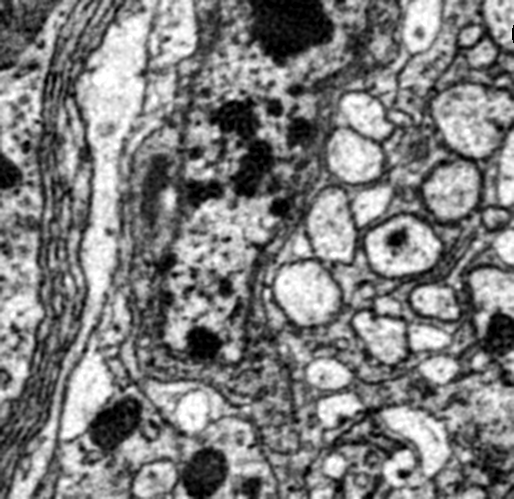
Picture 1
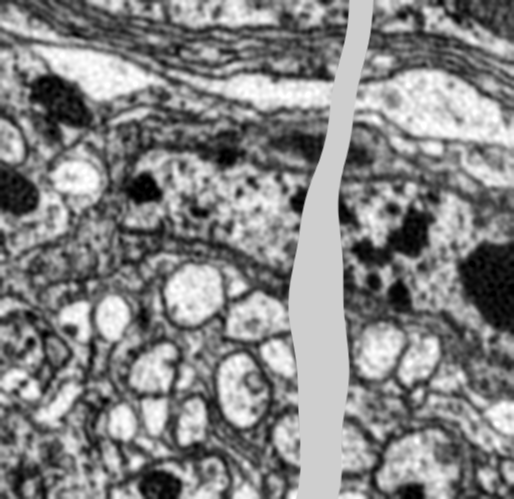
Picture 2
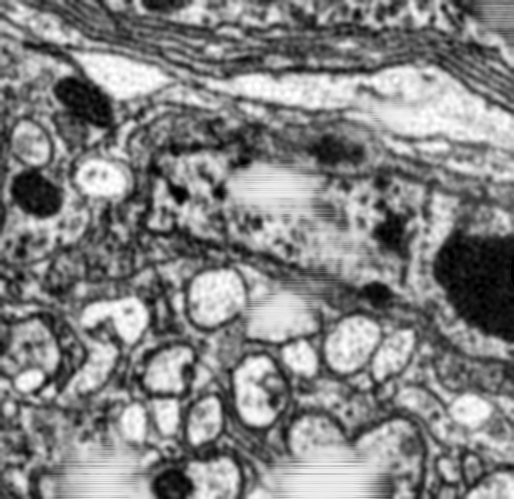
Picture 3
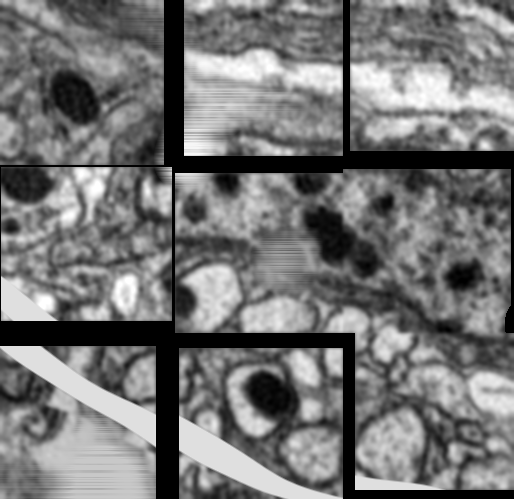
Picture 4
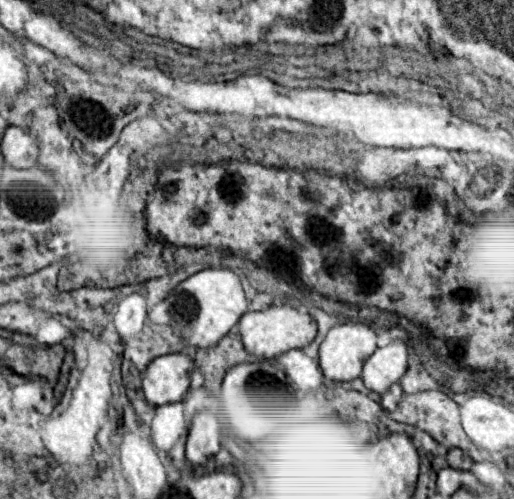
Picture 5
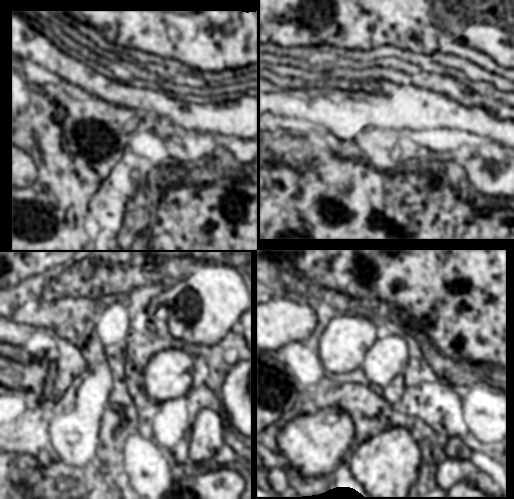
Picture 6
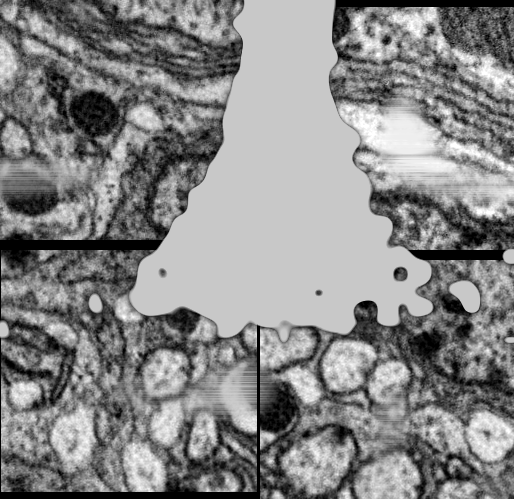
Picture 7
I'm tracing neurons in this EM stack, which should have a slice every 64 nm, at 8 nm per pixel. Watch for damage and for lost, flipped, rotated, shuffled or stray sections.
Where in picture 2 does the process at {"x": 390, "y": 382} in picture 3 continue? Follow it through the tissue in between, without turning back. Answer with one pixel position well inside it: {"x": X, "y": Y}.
{"x": 416, "y": 399}

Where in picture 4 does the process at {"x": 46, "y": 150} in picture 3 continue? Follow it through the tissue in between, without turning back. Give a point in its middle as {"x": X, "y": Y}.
{"x": 8, "y": 138}

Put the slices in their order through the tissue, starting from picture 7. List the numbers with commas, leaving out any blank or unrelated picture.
7, 6, 5, 4, 1, 2, 3

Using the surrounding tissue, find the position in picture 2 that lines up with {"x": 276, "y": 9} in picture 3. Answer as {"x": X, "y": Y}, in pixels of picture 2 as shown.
{"x": 272, "y": 8}

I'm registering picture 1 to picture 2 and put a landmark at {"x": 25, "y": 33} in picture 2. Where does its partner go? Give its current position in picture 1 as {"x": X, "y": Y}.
{"x": 47, "y": 454}

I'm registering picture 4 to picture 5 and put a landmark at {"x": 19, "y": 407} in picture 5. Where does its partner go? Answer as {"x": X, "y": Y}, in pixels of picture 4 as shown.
{"x": 11, "y": 430}

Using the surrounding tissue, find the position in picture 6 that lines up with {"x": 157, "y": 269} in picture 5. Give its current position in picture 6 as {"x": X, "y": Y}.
{"x": 141, "y": 278}

